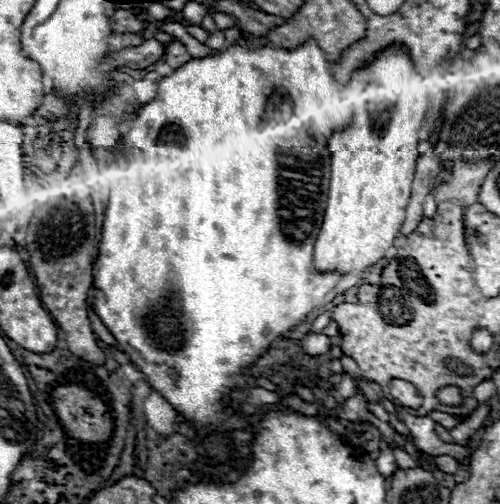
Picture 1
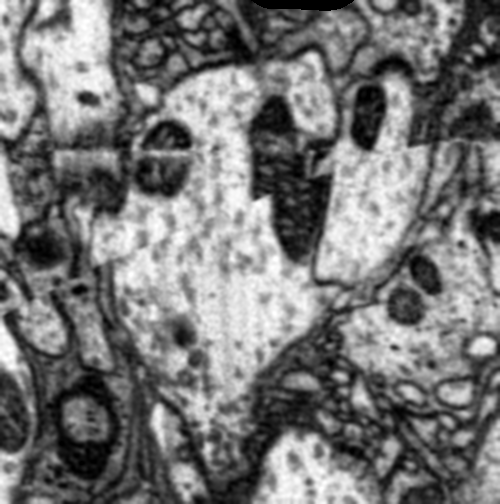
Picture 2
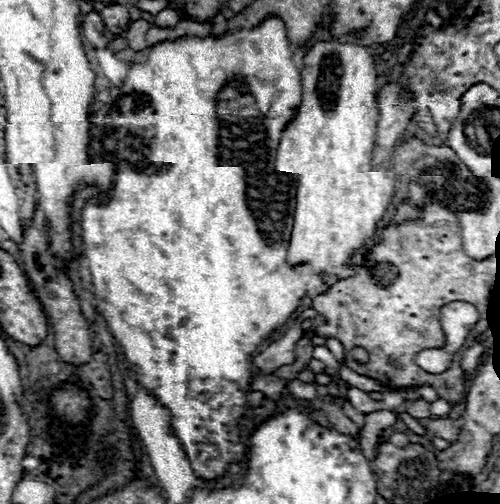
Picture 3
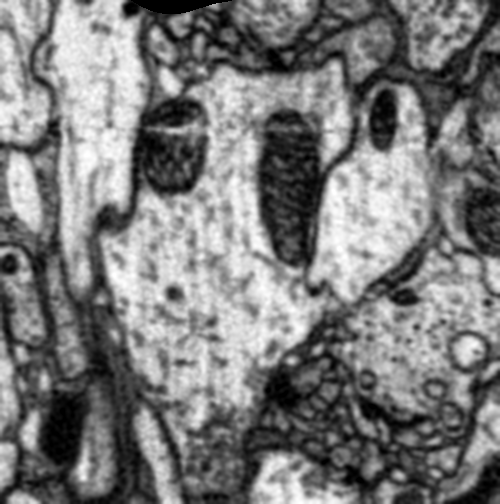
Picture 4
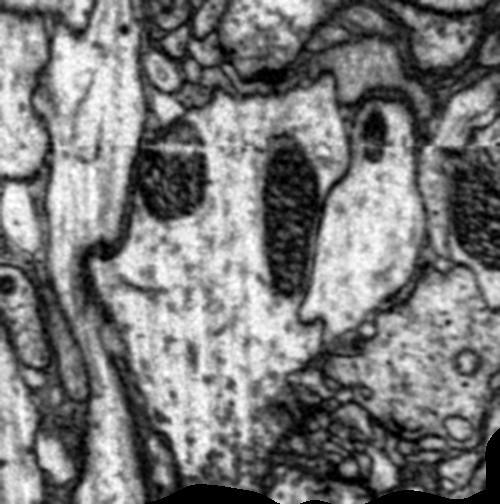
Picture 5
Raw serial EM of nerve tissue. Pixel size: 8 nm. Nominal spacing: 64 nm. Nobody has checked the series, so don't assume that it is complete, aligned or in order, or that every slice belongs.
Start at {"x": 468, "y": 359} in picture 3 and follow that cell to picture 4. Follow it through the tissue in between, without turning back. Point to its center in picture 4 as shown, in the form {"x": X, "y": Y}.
{"x": 492, "y": 370}

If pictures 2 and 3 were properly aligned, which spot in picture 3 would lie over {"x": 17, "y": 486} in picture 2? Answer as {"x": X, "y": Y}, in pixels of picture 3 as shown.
{"x": 3, "y": 475}

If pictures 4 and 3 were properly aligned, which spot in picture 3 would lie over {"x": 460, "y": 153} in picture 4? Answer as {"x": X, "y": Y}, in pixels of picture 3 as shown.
{"x": 403, "y": 112}

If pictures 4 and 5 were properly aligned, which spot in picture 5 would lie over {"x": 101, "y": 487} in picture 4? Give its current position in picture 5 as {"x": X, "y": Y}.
{"x": 117, "y": 503}

